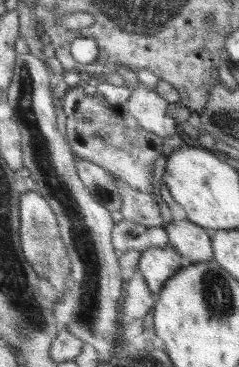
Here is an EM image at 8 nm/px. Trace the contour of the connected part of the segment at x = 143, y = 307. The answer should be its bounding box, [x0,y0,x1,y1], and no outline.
[120,266,153,324]

